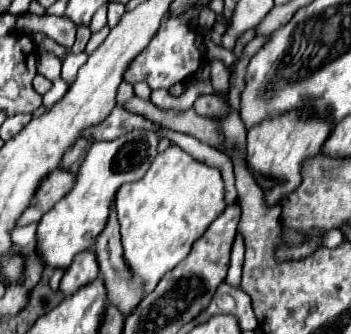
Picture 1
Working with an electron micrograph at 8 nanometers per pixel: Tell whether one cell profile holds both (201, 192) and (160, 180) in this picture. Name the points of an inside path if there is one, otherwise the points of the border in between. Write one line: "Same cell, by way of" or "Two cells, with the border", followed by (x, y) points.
Same cell, by way of (179, 194)

